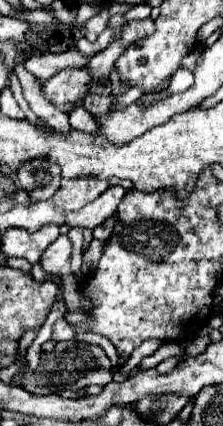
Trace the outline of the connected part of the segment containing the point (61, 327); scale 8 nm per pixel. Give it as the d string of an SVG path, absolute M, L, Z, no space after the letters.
M58 319L58 321L56 321L56 325L54 325L52 339L56 339L56 341L74 339L74 329L72 329L72 325L68 325L68 321L66 321L66 319Z

